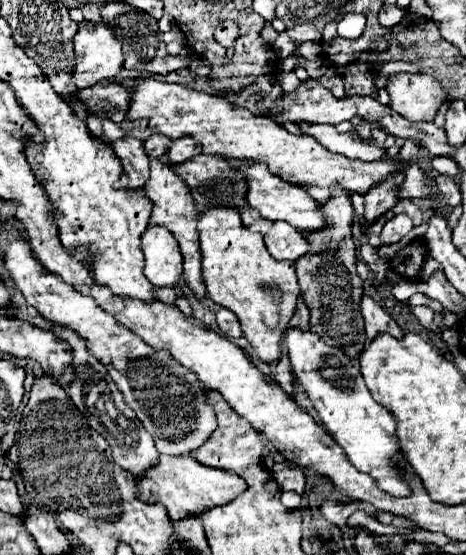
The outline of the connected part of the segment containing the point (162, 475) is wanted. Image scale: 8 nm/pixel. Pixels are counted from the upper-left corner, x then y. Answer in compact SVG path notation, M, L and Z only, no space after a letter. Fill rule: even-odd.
M161 455L159 465L147 471L147 475L139 481L139 499L147 503L165 505L169 517L173 521L179 521L189 515L201 515L211 507L231 503L245 489L247 489L245 481L239 475L233 475L233 471L221 471L221 469L201 465L193 457Z

